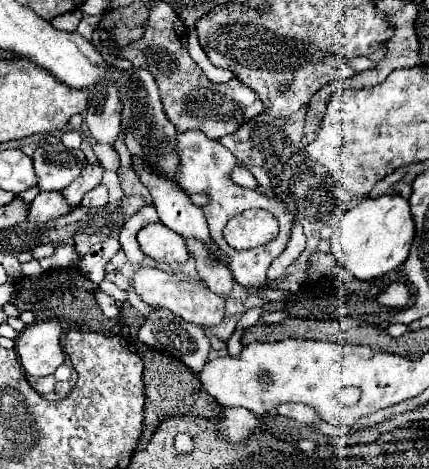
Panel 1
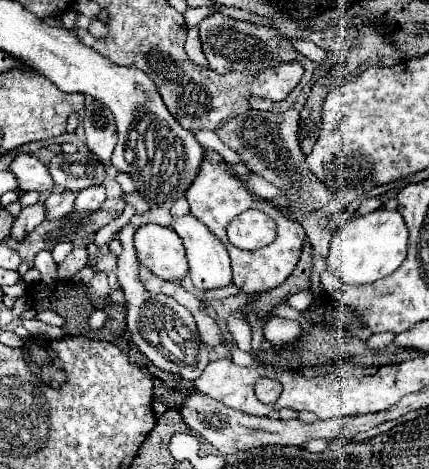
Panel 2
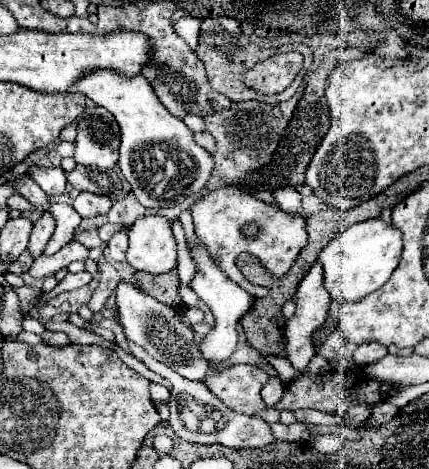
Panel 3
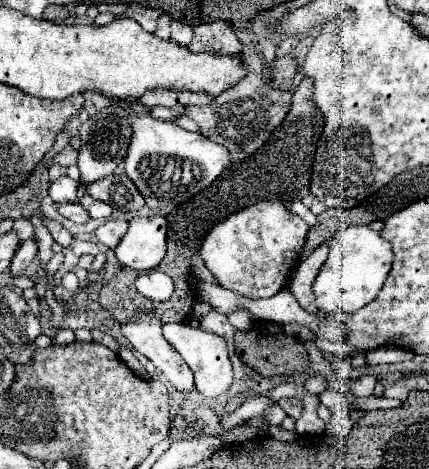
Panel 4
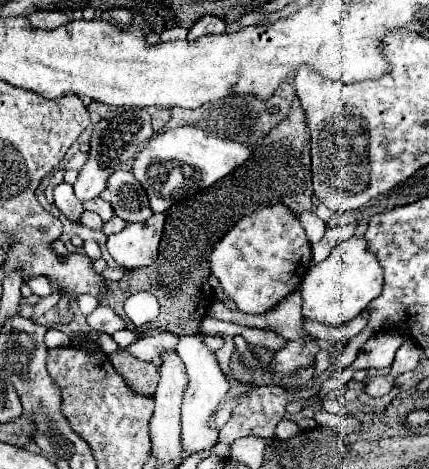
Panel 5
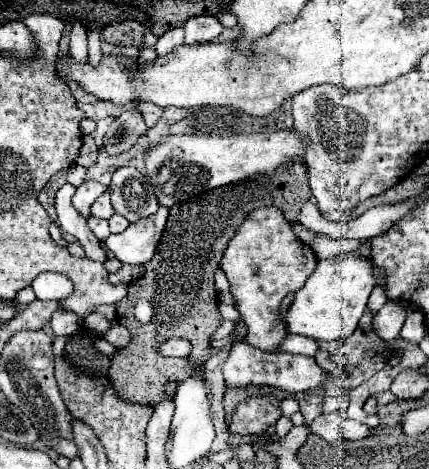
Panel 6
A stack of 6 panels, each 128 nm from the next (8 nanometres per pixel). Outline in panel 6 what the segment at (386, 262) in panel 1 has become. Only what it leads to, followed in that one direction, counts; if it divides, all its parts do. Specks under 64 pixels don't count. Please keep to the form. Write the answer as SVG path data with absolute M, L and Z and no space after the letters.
M346 252L328 260L320 260L306 284L296 292L288 310L286 320L290 332L314 338L318 342L348 338L356 330L374 286L376 278L372 272L372 262L358 252Z

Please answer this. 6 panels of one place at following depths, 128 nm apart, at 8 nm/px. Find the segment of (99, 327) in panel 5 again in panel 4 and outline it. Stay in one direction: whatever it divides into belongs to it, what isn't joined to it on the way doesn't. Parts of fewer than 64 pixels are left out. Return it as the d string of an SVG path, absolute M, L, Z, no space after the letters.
M166 323L162 327L163 335L172 346L178 348L180 356L190 364L196 380L196 388L204 398L218 398L232 384L232 362L228 358L228 342L224 336L205 332L200 328L191 328L185 323Z

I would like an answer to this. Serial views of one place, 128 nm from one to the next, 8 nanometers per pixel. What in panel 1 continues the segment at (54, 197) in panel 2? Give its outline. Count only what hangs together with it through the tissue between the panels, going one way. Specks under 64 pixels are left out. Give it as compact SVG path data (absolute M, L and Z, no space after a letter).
M88 162L84 166L84 170L80 172L80 176L68 186L64 188L64 196L66 200L72 204L72 206L80 206L80 200L82 196L92 190L94 186L98 186L102 182L102 176L104 176L104 166L102 164L96 164L96 162Z

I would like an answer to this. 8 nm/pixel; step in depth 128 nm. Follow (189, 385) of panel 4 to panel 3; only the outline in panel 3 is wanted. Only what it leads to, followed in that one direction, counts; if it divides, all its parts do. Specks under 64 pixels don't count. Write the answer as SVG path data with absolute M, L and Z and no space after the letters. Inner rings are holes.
M120 282L116 288L116 302L118 302L118 316L124 324L124 334L128 340L140 344L152 358L168 364L186 380L204 380L210 364L200 356L198 344L194 340L194 330L182 322L180 310L170 308L156 298L138 290L132 282ZM178 358L178 360L170 360Z

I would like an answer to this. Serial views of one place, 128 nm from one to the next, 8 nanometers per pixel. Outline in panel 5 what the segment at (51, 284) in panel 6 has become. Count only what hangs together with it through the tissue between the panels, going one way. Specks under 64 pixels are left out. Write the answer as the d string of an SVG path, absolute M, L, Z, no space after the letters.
M34 276L34 278L30 278L30 280L28 280L28 286L30 286L32 294L36 294L36 296L40 296L40 298L50 294L50 282L48 282L48 278L44 278L44 276Z

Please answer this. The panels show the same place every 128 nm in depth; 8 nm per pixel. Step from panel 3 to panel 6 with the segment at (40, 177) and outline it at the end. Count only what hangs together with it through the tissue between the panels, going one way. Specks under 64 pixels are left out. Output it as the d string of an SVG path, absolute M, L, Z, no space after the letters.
M64 184L60 186L60 190L56 192L56 214L58 214L58 224L64 232L76 236L76 240L84 246L86 256L98 262L106 260L106 254L100 246L100 240L92 234L92 230L86 224L86 218L72 206L72 194L74 194L74 186L72 184Z

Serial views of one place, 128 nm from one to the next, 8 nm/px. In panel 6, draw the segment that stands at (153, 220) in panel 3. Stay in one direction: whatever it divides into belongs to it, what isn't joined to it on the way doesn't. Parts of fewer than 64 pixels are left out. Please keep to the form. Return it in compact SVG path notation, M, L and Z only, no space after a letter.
M160 208L156 214L130 224L124 232L110 234L104 244L120 262L146 264L154 256L166 218L168 208Z

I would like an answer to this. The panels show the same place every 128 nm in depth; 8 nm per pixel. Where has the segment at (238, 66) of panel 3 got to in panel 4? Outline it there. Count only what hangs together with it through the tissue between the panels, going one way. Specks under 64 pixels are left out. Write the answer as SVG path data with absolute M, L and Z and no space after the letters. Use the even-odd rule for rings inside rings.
M216 20L194 26L194 40L188 50L238 58L242 54L242 44L224 20ZM286 54L282 58L276 58L276 66L272 66L272 84L276 88L290 90L296 70L298 70L298 64L296 64L294 56Z

